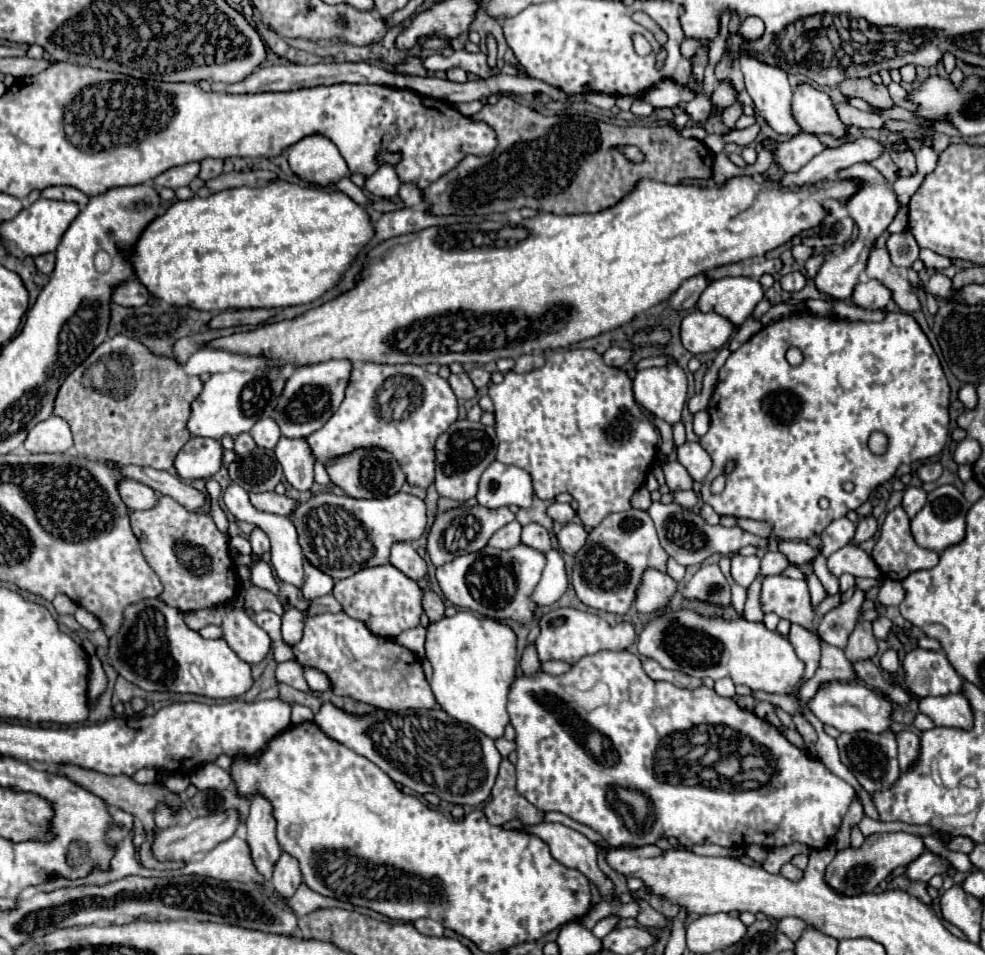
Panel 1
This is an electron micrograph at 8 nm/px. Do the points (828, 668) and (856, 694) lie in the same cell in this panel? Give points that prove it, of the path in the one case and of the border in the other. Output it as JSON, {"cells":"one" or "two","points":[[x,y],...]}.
{"cells":"two","points":[[805,703],[808,698],[814,697],[814,694],[817,692],[818,686],[824,682],[832,680],[844,682],[858,681]]}

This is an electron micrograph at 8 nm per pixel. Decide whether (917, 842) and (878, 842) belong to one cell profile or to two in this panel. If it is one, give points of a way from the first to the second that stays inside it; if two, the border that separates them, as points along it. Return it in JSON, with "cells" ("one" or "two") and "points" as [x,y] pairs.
{"cells":"one","points":[[898,845]]}

